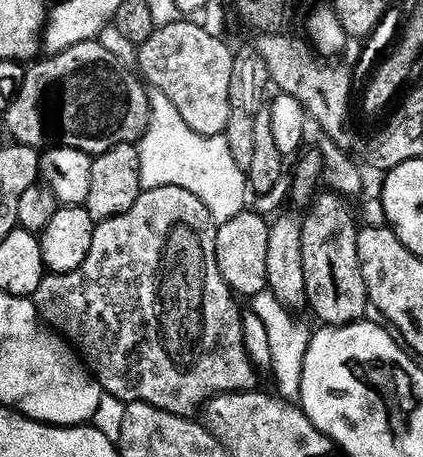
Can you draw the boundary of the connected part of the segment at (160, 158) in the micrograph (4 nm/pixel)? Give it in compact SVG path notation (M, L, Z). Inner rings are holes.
M148 86L147 98L150 101L150 123L137 145L144 189L181 187L201 199L216 223L229 221L244 212L248 208L248 174L237 167L230 140L226 136L197 135L160 88Z

